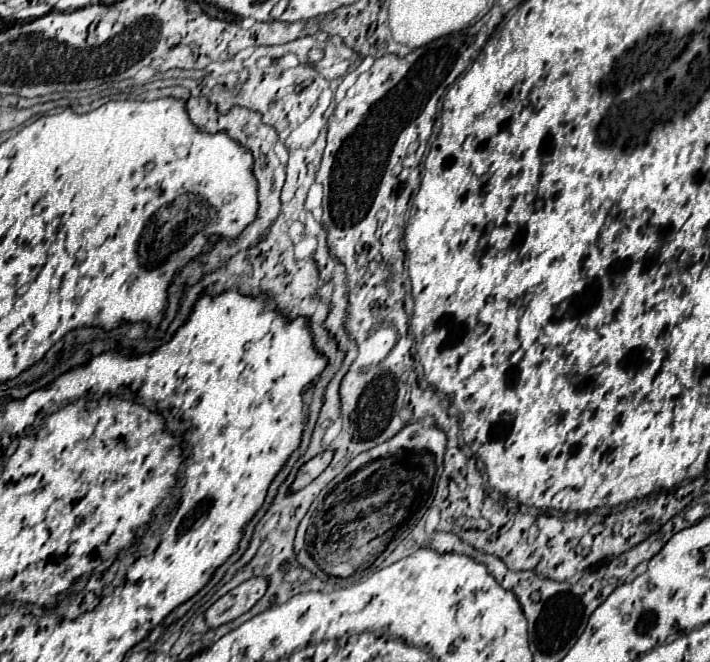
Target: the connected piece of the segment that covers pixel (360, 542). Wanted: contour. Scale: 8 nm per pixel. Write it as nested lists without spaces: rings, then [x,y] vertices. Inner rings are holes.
[[[420,422],[408,424],[398,432],[392,440],[374,446],[368,452],[358,454],[312,502],[308,514],[298,526],[294,552],[306,570],[316,574],[320,580],[328,582],[330,578],[350,578],[364,570],[368,570],[374,560],[394,542],[402,532],[408,530],[410,524],[420,518],[434,494],[438,480],[442,476],[442,460],[444,460],[444,448],[446,448],[446,434],[442,430],[424,428]]]

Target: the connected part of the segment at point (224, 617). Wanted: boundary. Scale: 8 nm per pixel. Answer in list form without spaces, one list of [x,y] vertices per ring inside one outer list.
[[[250,578],[250,580],[242,582],[240,586],[236,586],[234,590],[230,590],[222,598],[218,598],[204,612],[206,624],[210,628],[218,628],[218,626],[242,616],[262,598],[264,592],[266,592],[266,580],[264,578]]]

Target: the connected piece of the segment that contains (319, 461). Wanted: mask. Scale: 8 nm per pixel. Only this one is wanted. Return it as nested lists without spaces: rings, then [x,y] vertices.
[[[326,450],[326,452],[318,454],[318,456],[314,456],[312,460],[308,460],[306,464],[302,464],[300,470],[298,470],[298,474],[296,474],[296,478],[294,478],[294,482],[288,486],[288,494],[302,490],[302,488],[308,486],[316,476],[320,476],[320,474],[326,470],[326,466],[330,464],[332,456],[334,456],[334,452],[332,452],[332,450]]]

